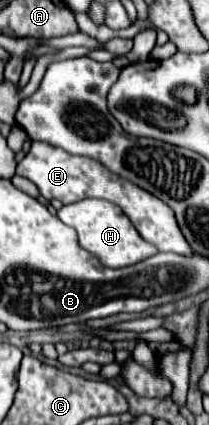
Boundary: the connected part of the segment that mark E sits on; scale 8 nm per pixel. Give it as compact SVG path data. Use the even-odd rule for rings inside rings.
M37 141L31 145L31 153L25 155L23 161L19 161L17 175L33 181L45 199L49 199L49 201L59 199L63 205L81 201L85 197L97 197L97 199L111 201L123 209L123 213L135 225L137 233L145 241L155 245L157 251L161 251L161 253L171 251L171 253L179 253L179 255L187 255L187 257L193 255L189 243L185 241L181 229L177 227L177 221L175 221L171 207L165 205L161 199L153 197L151 193L139 189L131 181L125 181L119 175L113 175L99 161L93 161L89 157L75 157L75 155L65 153L59 147L51 147L47 143Z

